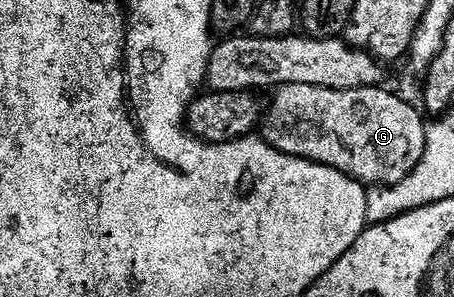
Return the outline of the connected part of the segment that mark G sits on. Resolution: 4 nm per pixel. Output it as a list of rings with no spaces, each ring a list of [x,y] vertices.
[[[288,83],[272,92],[273,100],[259,124],[260,138],[285,155],[334,167],[366,185],[389,187],[406,179],[421,160],[427,119],[407,100],[385,89],[378,85],[340,91]]]

